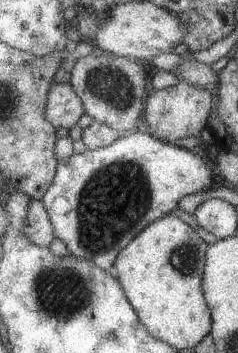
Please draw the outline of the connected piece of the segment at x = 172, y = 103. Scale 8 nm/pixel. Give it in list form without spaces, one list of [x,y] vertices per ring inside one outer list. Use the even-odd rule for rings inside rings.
[[[180,79],[178,84],[163,90],[149,90],[143,129],[152,136],[174,142],[185,137],[200,137],[201,131],[207,128],[207,120],[213,108],[211,89],[193,85]]]

